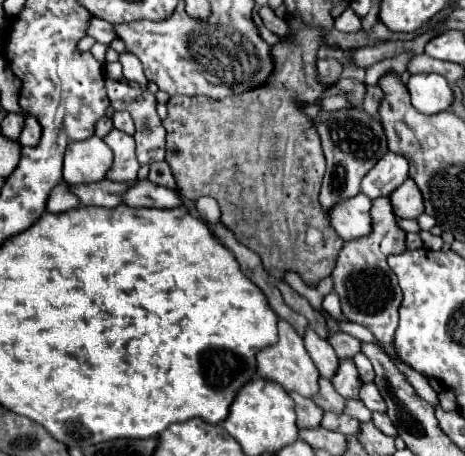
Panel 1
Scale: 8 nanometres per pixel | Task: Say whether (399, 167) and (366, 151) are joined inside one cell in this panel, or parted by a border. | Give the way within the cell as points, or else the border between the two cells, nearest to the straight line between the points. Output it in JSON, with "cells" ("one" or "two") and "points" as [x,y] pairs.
{"cells":"two","points":[[360,193],[361,182],[365,174],[385,154],[388,154],[388,151]]}

